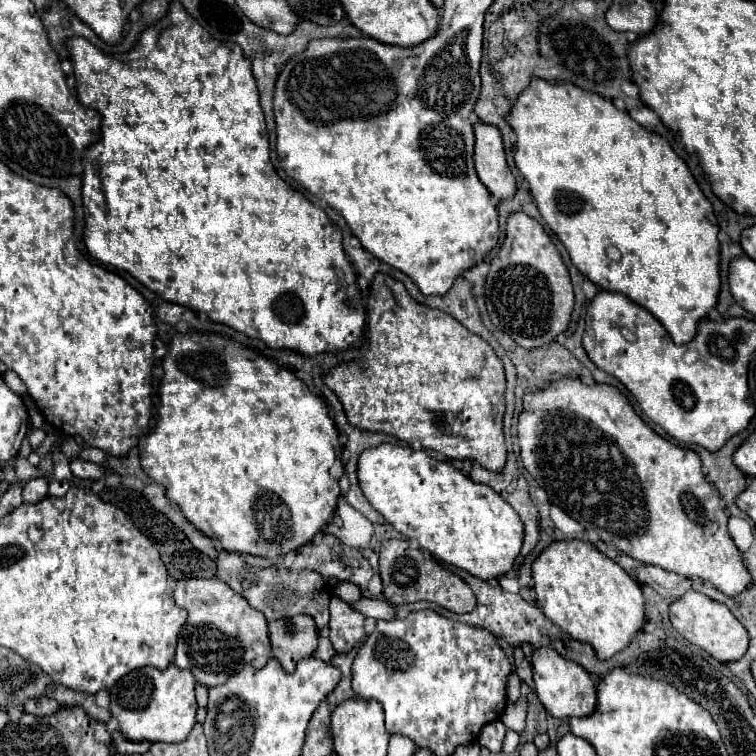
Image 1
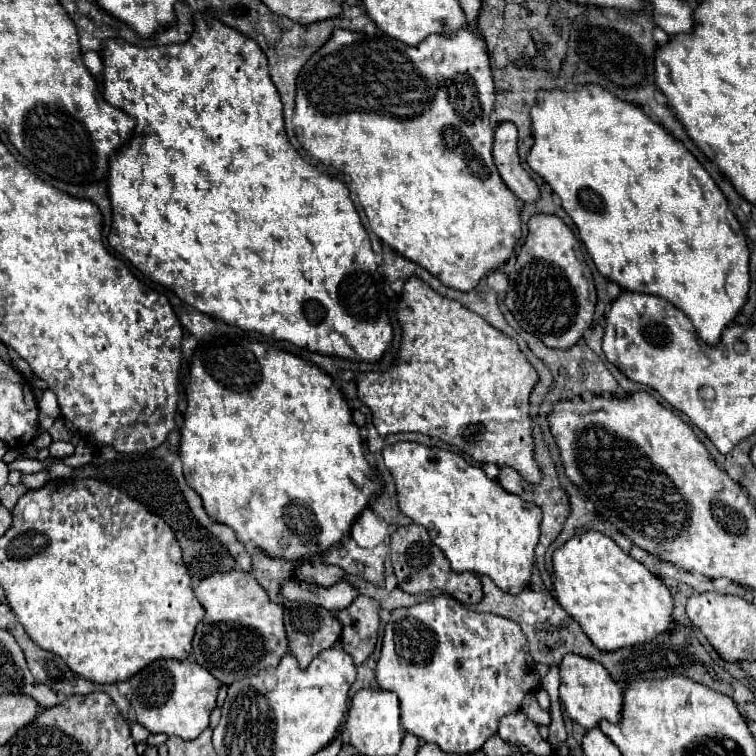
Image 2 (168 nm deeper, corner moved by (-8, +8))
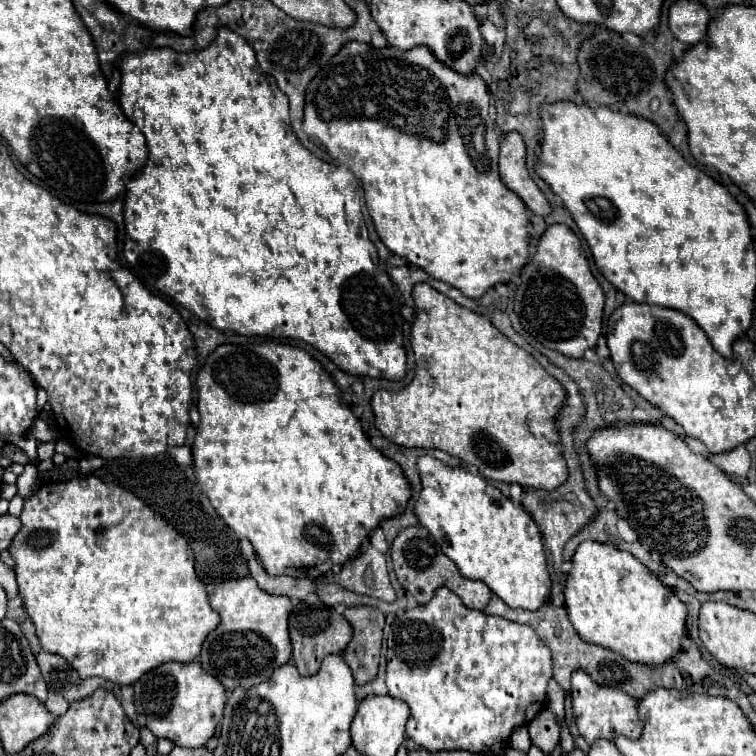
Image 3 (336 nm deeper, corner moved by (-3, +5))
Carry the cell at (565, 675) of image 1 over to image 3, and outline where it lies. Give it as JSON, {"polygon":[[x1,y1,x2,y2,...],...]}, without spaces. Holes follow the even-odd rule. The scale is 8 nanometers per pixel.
{"polygon":[[580,669,574,671,570,677,572,691,572,715,576,717,576,725,580,735,588,741,594,743,596,739,614,739,616,735,626,735,630,739,638,739,642,733,642,721,636,711,636,699,626,695,624,691,608,689,608,687,598,687,598,683,592,681,592,677]]}

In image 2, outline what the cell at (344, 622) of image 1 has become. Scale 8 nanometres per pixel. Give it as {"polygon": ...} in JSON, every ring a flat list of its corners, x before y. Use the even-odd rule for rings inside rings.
{"polygon":[[357,596,347,608,337,612,343,624,341,644,343,650,353,658,355,666,361,666,375,650,379,620,379,602,367,596]]}

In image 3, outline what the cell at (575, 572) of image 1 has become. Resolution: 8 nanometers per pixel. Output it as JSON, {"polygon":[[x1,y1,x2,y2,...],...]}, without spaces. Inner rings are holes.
{"polygon":[[582,541,578,545,572,557,572,569,564,585,564,605,568,611,568,619,578,631,580,639,584,639,586,643,608,647,626,657,628,661,660,665,680,651,680,639,686,635,684,603,672,593,670,587,662,585,658,577,650,569,646,569,638,559,608,543]]}

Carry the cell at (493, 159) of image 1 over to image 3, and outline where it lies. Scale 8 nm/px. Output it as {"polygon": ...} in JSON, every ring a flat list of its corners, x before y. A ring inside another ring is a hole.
{"polygon":[[506,133,500,145,500,177,502,183,512,189,530,211,538,215,548,215,550,205,538,185,532,181,526,169,526,149,520,133]]}

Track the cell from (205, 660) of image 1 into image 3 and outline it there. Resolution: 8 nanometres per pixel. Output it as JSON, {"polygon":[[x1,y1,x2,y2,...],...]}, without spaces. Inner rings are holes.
{"polygon":[[244,577,222,581,210,593,210,605,216,607,220,625,204,641,200,665,216,677,226,691,258,685,270,679,272,671,290,659,292,647,288,637,288,615,292,611,292,601,288,597,268,595,252,577]]}

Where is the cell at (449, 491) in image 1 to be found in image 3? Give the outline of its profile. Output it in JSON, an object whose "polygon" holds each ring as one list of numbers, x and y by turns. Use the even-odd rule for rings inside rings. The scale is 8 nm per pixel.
{"polygon":[[430,455,418,457,416,467,420,473,422,491,414,505,414,515,418,517,418,523,428,529,428,533,442,547,444,555,456,563,460,575,466,579,480,579,510,607,536,611,540,605,544,605,550,593,550,577,546,571,542,533,538,531,534,519,480,475,460,467,450,467]]}

